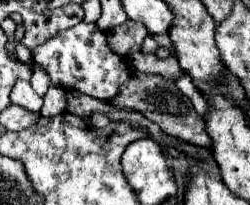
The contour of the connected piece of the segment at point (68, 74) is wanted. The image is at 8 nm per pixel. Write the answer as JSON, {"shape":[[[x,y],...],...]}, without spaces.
{"shape":[[[84,21],[48,39],[44,45],[32,51],[32,57],[36,63],[40,63],[46,69],[46,73],[52,79],[52,85],[78,89],[102,101],[114,97],[118,93],[118,87],[126,83],[132,75],[132,69],[126,63],[126,59],[110,51],[106,43],[106,33],[102,33],[94,23],[84,23]]]}

